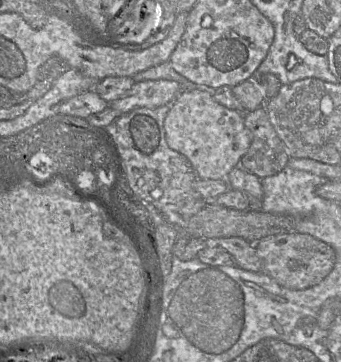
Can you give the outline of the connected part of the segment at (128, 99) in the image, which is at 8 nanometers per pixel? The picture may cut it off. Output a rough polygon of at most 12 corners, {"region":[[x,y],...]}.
{"region":[[174,80],[139,81],[108,103],[125,114],[170,105],[181,91]]}

